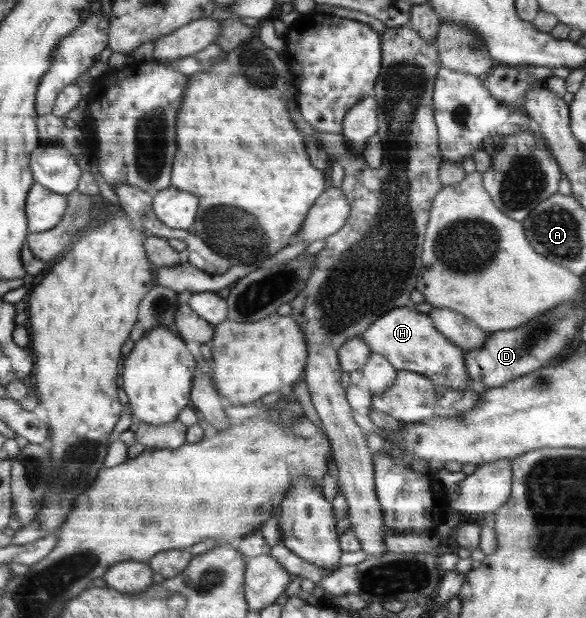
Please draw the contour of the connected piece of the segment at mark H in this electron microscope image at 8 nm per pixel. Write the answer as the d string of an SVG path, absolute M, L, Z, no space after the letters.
M409 306L395 308L385 313L359 336L371 352L381 354L396 370L421 373L435 384L455 390L467 389L472 380L465 369L464 350L441 335L428 314L418 312Z

